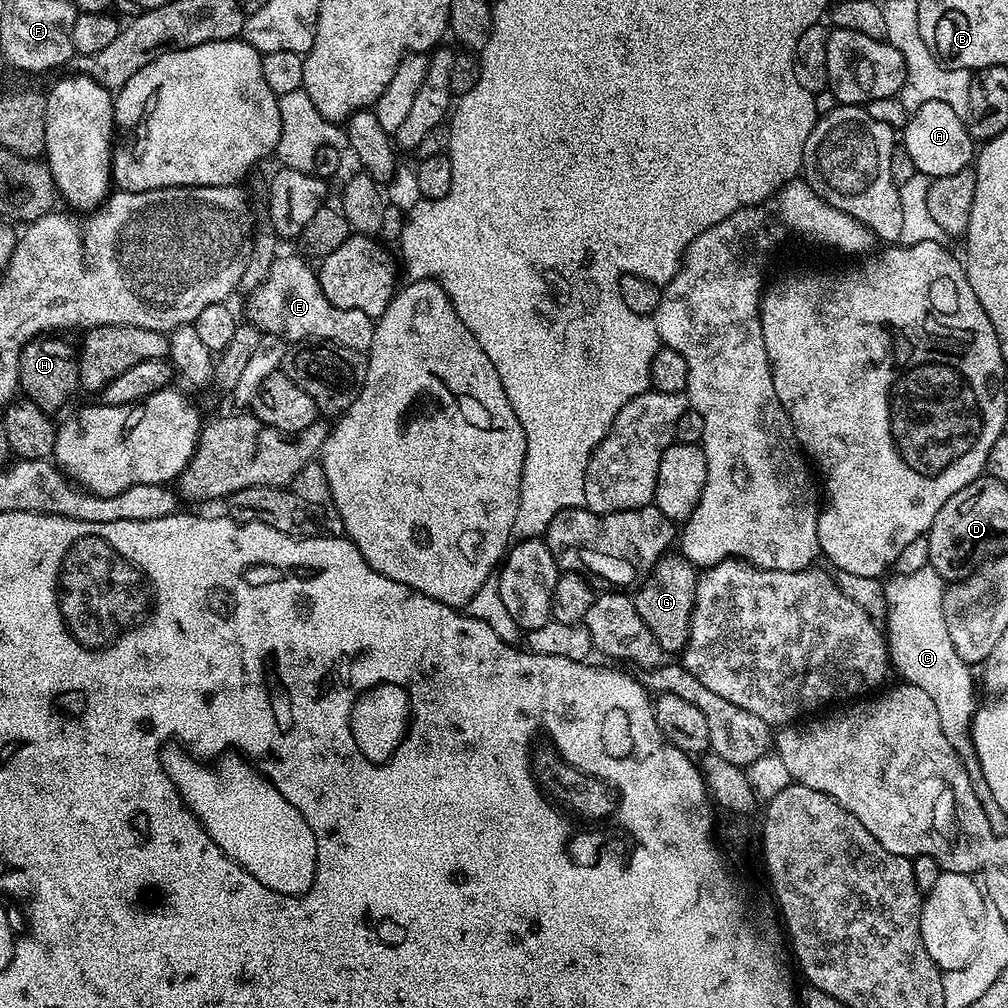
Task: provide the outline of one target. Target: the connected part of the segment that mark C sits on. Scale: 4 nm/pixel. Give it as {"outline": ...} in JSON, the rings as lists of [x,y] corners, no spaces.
{"outline":[[[930,566],[916,571],[914,574],[892,574],[883,581],[884,585],[884,616],[886,624],[886,639],[888,642],[888,659],[891,667],[900,675],[899,679],[905,684],[918,686],[918,690],[930,694],[934,706],[938,706],[938,718],[942,722],[942,734],[946,734],[946,742],[958,754],[968,771],[968,777],[973,788],[984,788],[982,766],[975,754],[972,741],[972,718],[977,712],[978,701],[972,697],[972,672],[969,665],[954,650],[954,642],[950,638],[950,629],[946,627],[946,610],[944,609],[944,589],[946,582]]]}

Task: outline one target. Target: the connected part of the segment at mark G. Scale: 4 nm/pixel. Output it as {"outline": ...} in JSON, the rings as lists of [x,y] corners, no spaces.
{"outline":[[[665,554],[648,571],[648,575],[635,589],[634,599],[638,614],[642,614],[642,622],[646,622],[646,626],[650,626],[650,634],[658,638],[658,646],[662,646],[665,654],[672,654],[672,652],[680,654],[688,644],[698,568],[697,565],[689,563],[683,554],[672,555]]]}

